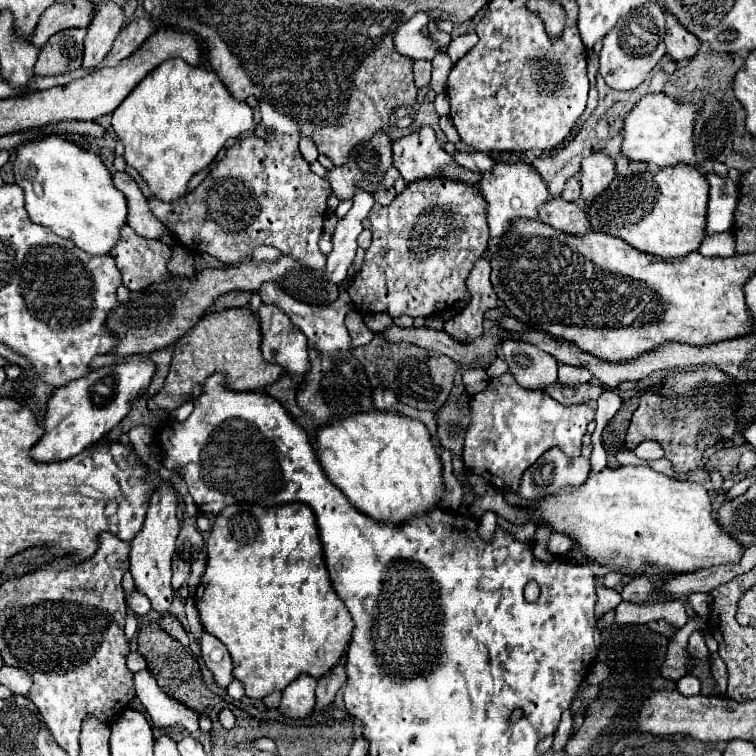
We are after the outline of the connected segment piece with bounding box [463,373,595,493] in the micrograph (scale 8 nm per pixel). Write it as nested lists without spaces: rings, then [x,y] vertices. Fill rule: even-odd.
[[[511,373],[491,379],[487,389],[473,397],[471,409],[473,421],[465,437],[463,465],[475,475],[485,477],[493,487],[511,493],[517,493],[525,469],[547,449],[561,447],[569,457],[577,457],[581,453],[581,439],[595,415],[589,403],[565,407],[545,391],[521,389]]]

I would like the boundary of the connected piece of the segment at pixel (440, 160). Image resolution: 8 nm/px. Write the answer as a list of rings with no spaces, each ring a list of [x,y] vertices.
[[[429,125],[393,141],[393,167],[403,175],[405,183],[433,179],[433,173],[447,163],[457,165],[437,143]]]

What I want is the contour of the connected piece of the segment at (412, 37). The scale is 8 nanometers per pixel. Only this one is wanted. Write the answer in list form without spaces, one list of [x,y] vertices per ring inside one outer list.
[[[423,11],[415,13],[409,21],[401,23],[393,33],[393,43],[397,53],[411,57],[411,59],[433,59],[439,51],[437,43],[433,41],[431,33],[423,33],[431,23],[431,17]]]

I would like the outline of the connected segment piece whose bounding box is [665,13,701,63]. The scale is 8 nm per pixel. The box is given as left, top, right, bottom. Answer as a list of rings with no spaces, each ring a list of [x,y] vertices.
[[[667,13],[667,33],[665,33],[665,45],[667,45],[667,55],[681,63],[685,59],[691,59],[701,41],[697,41],[697,37],[693,33],[689,33],[689,29],[685,29],[671,13]]]

